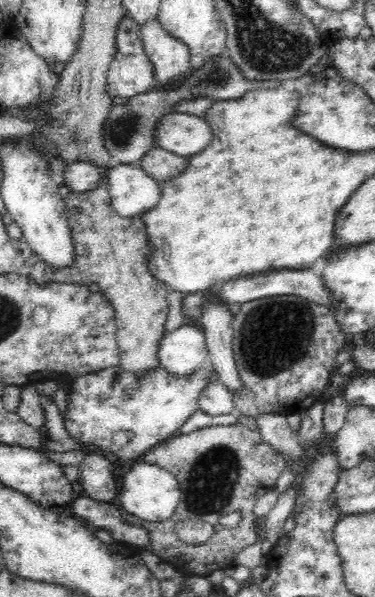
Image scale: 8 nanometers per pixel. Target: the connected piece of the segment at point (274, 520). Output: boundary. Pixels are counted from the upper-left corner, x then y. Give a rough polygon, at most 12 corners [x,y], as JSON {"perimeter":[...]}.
{"perimeter":[[291,484],[265,516],[262,551],[268,555],[292,517],[297,488]]}

